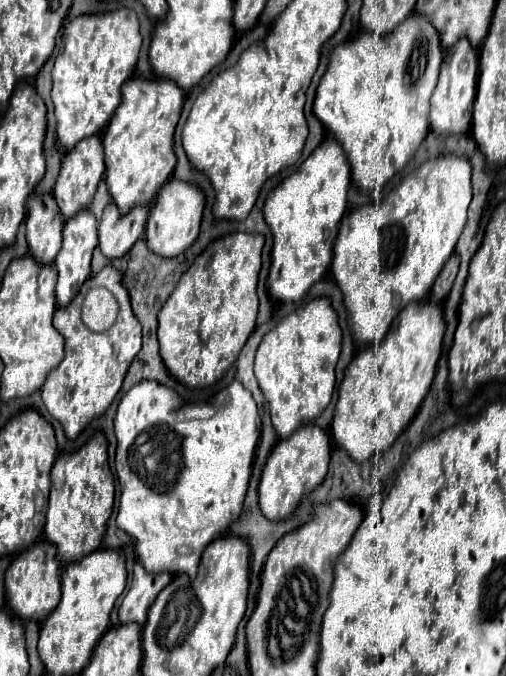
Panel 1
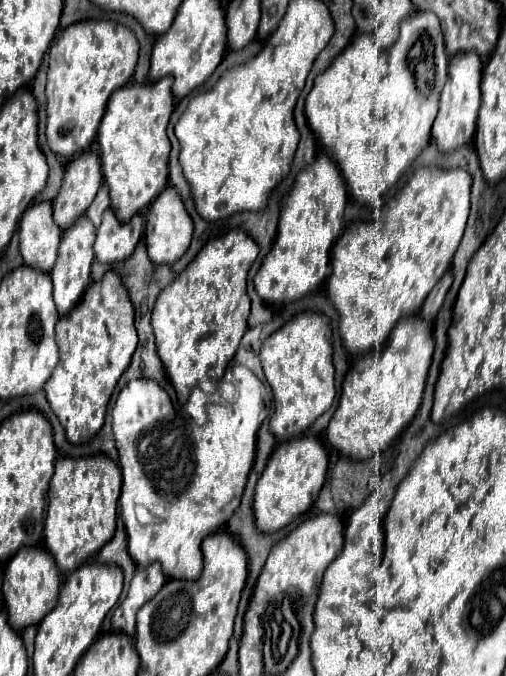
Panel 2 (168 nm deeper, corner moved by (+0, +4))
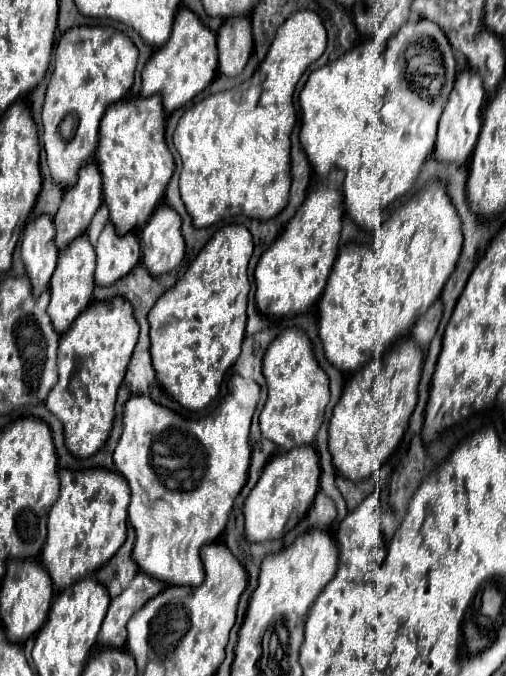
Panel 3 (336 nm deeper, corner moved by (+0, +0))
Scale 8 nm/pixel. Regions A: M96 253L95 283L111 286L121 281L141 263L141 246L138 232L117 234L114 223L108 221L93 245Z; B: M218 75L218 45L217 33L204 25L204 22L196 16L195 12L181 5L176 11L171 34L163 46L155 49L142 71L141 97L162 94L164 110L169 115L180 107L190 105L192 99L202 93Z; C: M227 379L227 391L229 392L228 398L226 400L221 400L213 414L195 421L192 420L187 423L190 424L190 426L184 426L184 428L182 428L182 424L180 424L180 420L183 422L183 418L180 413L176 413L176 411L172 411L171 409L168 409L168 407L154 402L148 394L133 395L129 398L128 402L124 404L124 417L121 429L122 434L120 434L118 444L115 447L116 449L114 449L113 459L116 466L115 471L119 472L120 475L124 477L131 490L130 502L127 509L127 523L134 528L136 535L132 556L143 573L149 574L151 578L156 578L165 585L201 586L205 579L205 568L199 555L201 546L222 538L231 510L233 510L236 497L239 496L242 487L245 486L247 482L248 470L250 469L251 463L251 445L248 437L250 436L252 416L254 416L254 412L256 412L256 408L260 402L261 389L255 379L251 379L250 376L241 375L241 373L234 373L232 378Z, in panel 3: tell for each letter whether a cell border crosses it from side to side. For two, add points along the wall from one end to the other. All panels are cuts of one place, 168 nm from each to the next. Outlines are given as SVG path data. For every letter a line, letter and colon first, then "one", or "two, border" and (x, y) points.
A: one
B: one
C: one

